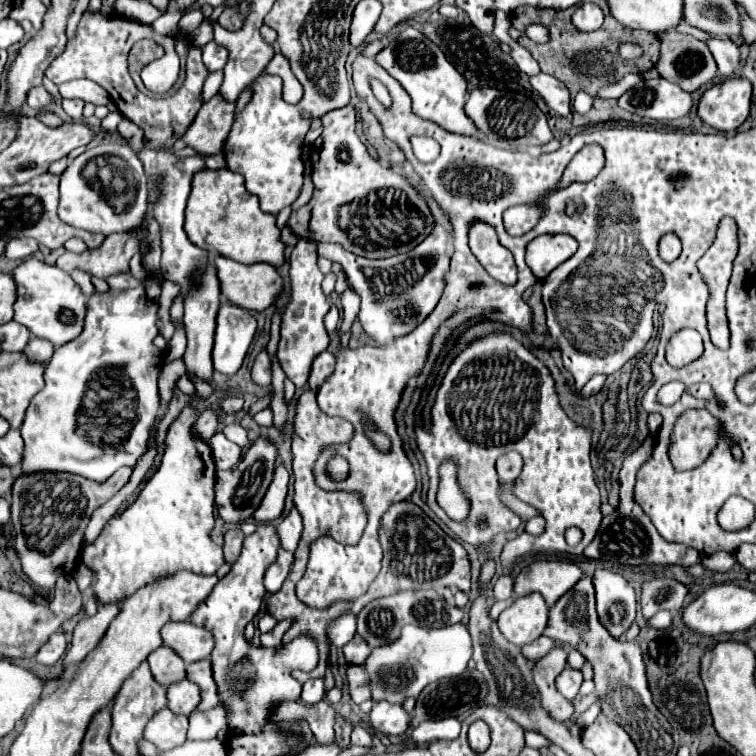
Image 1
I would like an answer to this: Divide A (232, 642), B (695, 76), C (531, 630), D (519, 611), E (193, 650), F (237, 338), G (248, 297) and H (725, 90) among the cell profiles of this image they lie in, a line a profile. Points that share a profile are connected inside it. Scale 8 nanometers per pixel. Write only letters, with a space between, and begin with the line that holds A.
A
B
C D
E
F
G
H

